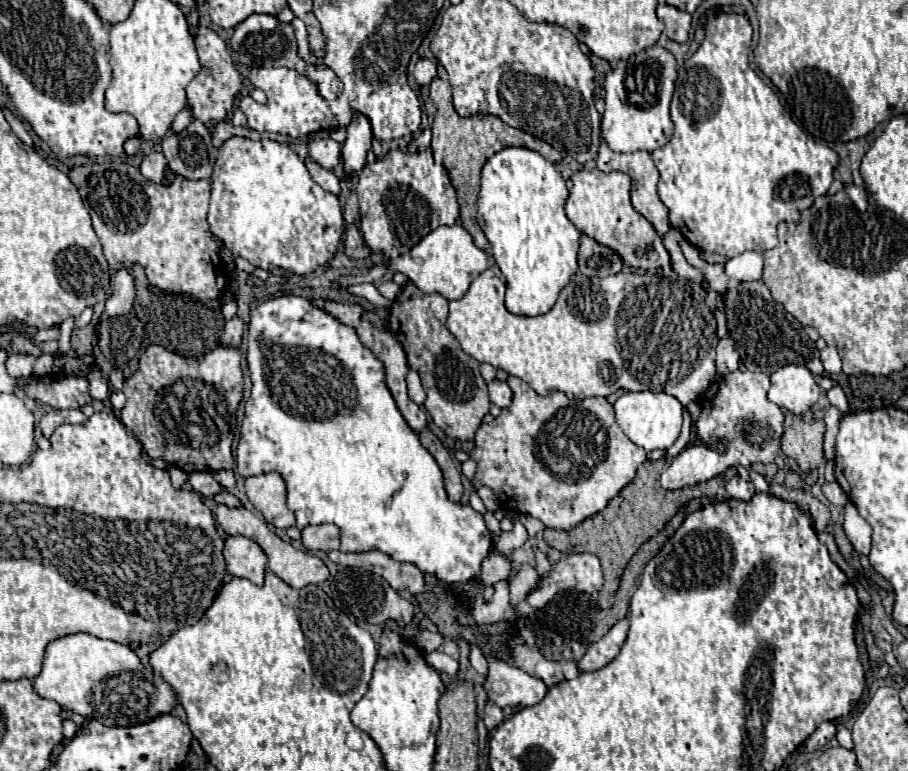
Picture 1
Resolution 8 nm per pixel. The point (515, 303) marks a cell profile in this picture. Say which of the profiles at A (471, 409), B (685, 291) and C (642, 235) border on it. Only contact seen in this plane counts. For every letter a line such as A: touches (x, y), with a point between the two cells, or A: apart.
A: apart
B: touches (524, 315)
C: touches (566, 213)

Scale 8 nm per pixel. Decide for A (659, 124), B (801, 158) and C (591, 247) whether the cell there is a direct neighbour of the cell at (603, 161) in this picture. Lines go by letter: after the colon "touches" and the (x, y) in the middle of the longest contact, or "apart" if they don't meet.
A: touches (624, 152)
B: touches (657, 189)
C: apart

